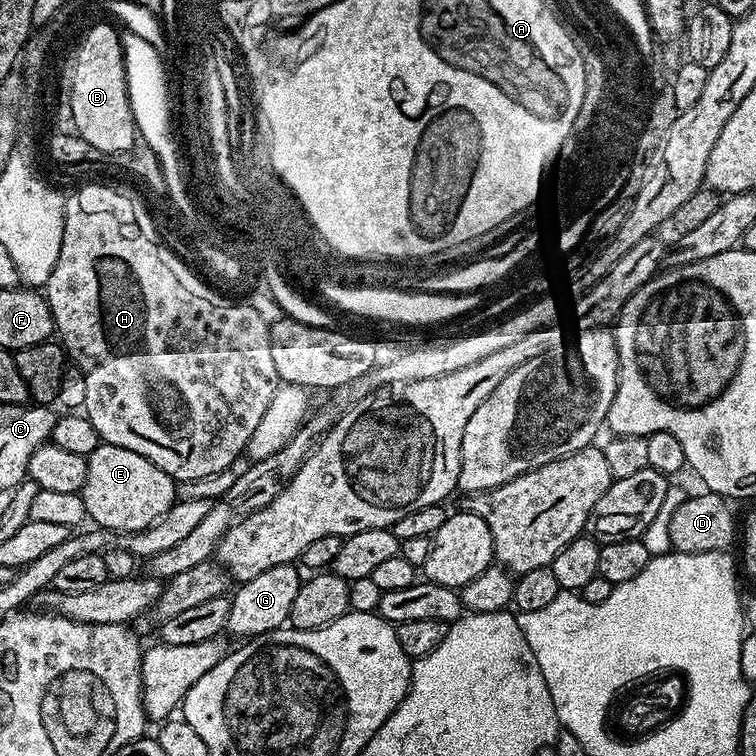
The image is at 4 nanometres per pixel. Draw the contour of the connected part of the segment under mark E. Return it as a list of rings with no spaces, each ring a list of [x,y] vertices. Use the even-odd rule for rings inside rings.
[[[102,442],[86,459],[86,482],[79,494],[88,511],[87,519],[92,520],[95,527],[108,528],[111,532],[137,532],[162,518],[162,514],[166,514],[166,510],[170,510],[170,506],[178,499],[177,481],[167,476],[158,466],[154,466],[154,462],[142,458],[142,454],[134,454],[134,450],[122,450],[122,446]]]

